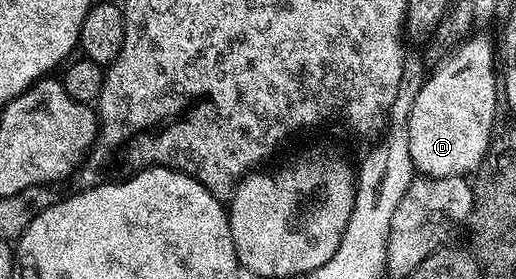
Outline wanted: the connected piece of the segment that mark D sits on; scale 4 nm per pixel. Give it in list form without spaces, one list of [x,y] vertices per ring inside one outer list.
[[[477,36],[466,40],[453,55],[446,57],[431,71],[419,92],[413,97],[408,108],[408,118],[406,117],[405,132],[415,173],[436,178],[464,177],[466,169],[474,168],[482,150],[490,144],[496,126],[496,102],[498,100],[499,103],[500,100],[500,92],[499,89],[497,92],[496,86],[498,87],[498,76],[495,51],[493,54],[491,44]]]

